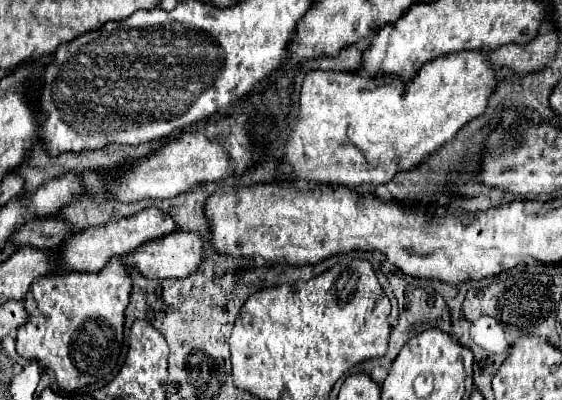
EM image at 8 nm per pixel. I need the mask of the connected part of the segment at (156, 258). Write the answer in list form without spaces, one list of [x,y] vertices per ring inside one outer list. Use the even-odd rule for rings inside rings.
[[[174,231],[168,237],[148,241],[142,247],[138,247],[134,253],[122,257],[126,265],[138,267],[138,271],[148,279],[186,279],[194,271],[198,271],[204,263],[204,249],[202,249],[202,237],[200,233],[186,233],[186,231]]]

